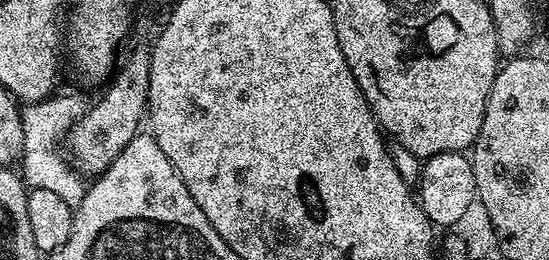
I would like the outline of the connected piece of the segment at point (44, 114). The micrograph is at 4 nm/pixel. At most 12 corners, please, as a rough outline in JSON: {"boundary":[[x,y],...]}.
{"boundary":[[53,95],[21,108],[22,177],[75,207],[86,181],[62,142],[90,105]]}

